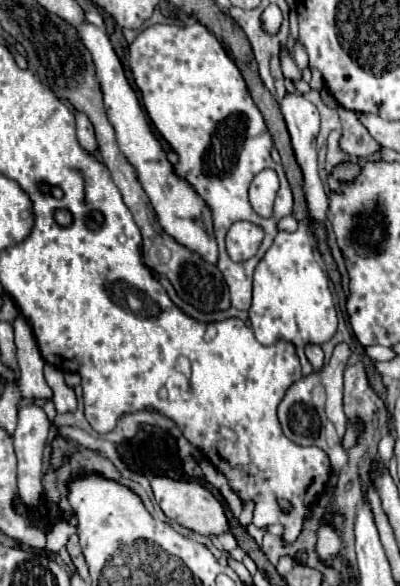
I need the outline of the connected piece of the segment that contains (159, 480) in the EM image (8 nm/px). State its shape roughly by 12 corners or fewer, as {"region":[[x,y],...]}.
{"region":[[151,479],[161,511],[179,525],[221,537],[225,509],[201,483]]}

